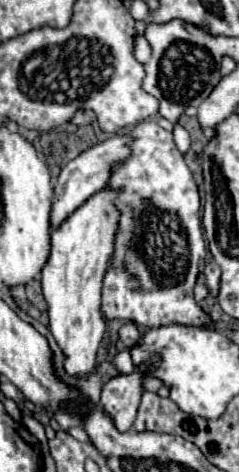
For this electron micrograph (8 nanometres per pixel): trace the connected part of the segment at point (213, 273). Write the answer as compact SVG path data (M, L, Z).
M209 260L209 262L205 264L203 274L205 274L205 278L207 278L207 288L209 288L211 296L217 296L217 294L219 294L219 278L221 278L221 268L219 268L213 260Z

